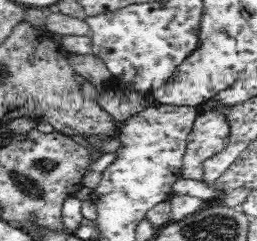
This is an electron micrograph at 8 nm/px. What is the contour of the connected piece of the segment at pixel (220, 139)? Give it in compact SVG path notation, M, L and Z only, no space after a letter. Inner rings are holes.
M199 107L196 121L188 134L187 150L183 159L182 177L190 180L204 178L203 163L217 156L230 143L230 126L224 113L212 107Z

